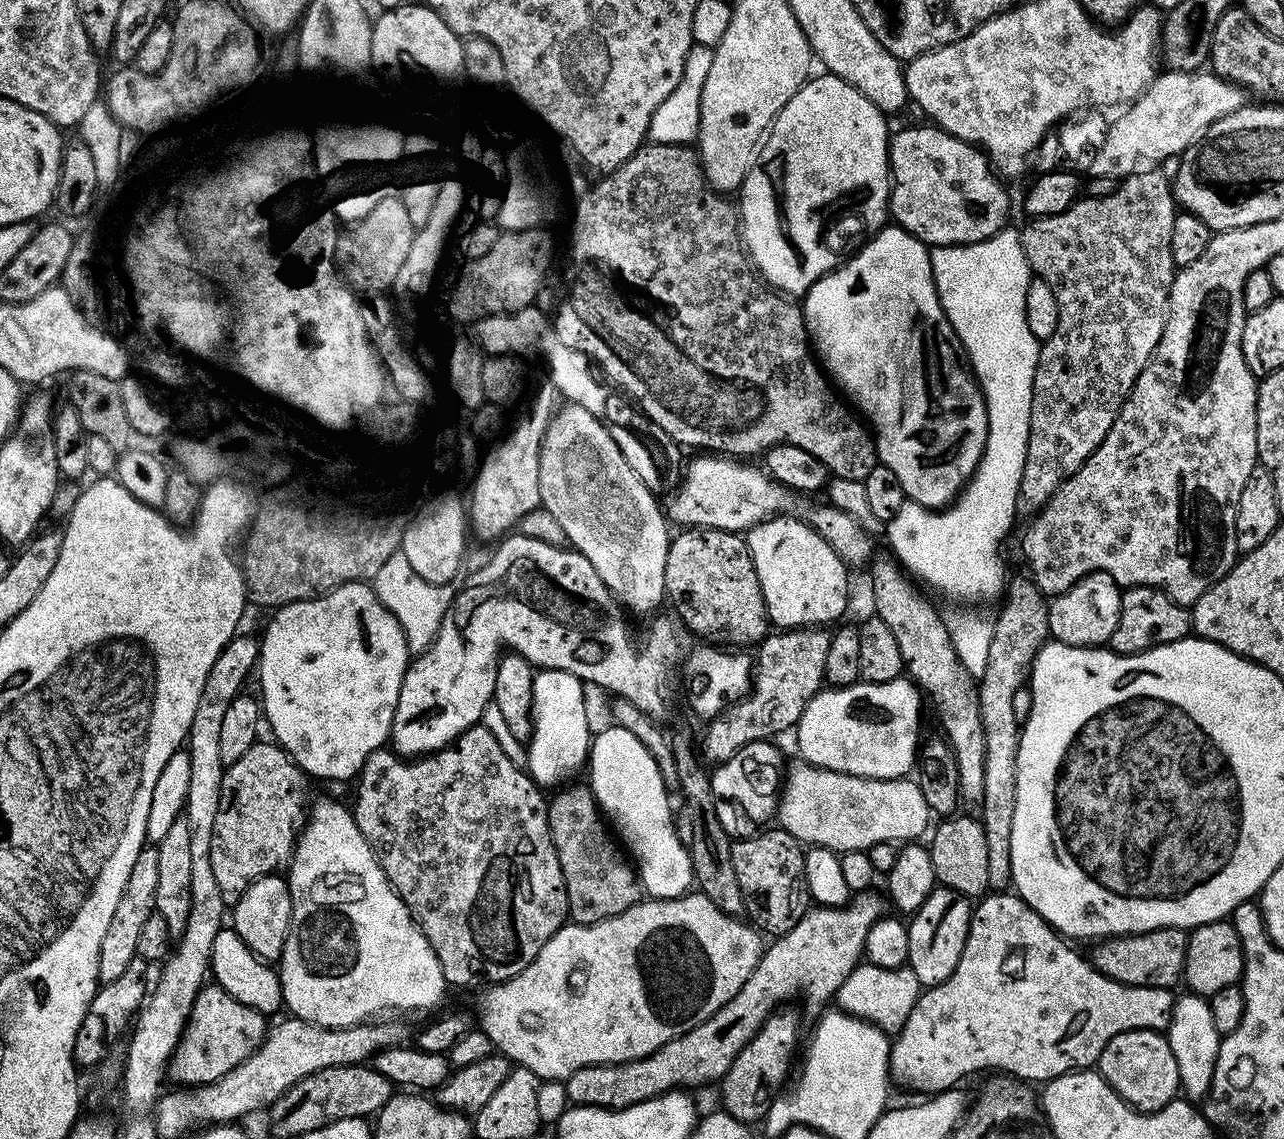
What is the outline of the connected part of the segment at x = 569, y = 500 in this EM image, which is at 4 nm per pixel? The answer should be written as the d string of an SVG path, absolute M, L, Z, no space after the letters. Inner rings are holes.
M574 403L551 425L544 442L544 454L540 461L540 490L542 508L554 514L555 521L566 532L571 547L581 552L598 570L598 578L609 593L620 601L629 613L651 617L660 603L665 603L666 554L670 543L669 521L665 509L656 501L653 489L641 473L630 466L628 456L622 454L618 442L614 442L612 428L604 425L599 416L582 410Z

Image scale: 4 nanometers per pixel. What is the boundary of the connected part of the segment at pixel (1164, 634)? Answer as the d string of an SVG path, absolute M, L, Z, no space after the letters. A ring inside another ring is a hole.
M1139 584L1136 588L1121 591L1118 626L1114 626L1114 634L1109 638L1107 647L1123 656L1133 656L1148 648L1185 640L1193 632L1191 607L1174 602L1174 598L1162 590Z

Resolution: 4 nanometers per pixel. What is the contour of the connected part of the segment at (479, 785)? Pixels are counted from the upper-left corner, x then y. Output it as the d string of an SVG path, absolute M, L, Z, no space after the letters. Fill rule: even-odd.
M483 726L468 728L447 748L441 748L439 752L415 762L405 762L391 750L372 752L358 773L359 780L360 785L356 788L356 808L354 807L358 830L362 830L362 838L366 838L370 850L374 850L386 878L402 898L418 930L426 938L426 942L430 942L442 966L445 985L476 988L479 984L502 984L526 970L526 966L530 966L530 962L538 958L538 950L542 950L542 946L546 946L546 942L550 942L552 935L564 927L569 919L566 882L562 878L562 866L558 862L558 854L552 841L548 800L540 793L543 792L541 785L537 784L521 765L506 758L506 750L502 750L498 738L494 738L492 731Z

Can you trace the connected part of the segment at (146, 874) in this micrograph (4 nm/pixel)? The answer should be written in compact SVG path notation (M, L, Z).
M145 846L138 854L138 862L134 862L130 870L130 878L126 878L126 890L122 898L118 898L118 910L114 910L114 918L110 918L110 930L106 930L106 938L102 938L100 984L114 982L114 978L119 978L126 971L126 966L137 959L138 938L142 934L142 926L146 926L146 918L155 913L157 890L158 854L155 847Z

